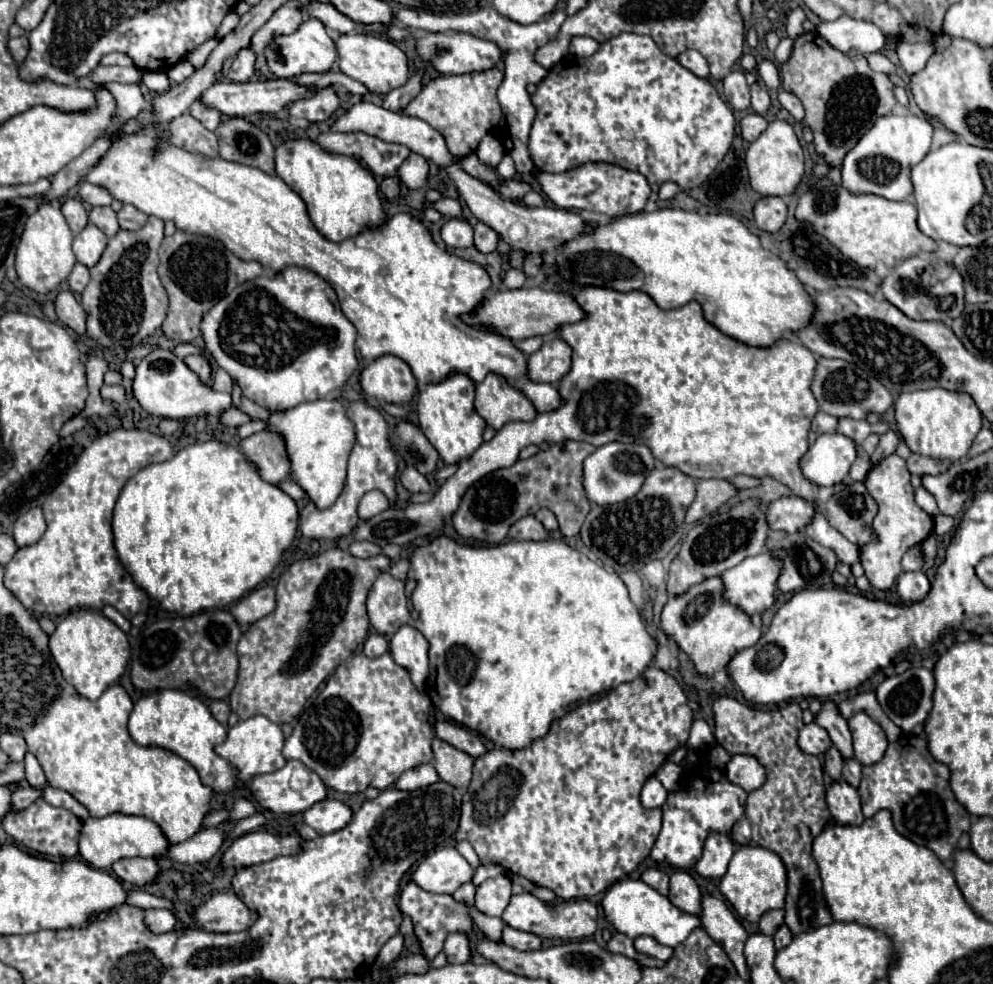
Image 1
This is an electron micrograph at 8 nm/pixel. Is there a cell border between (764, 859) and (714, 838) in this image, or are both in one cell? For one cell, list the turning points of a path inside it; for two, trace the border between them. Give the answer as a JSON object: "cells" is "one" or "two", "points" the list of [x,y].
{"cells":"two","points":[[719,879],[723,877],[723,875],[727,872],[729,863],[731,862],[731,859],[733,858],[733,855],[735,854],[737,847]]}

